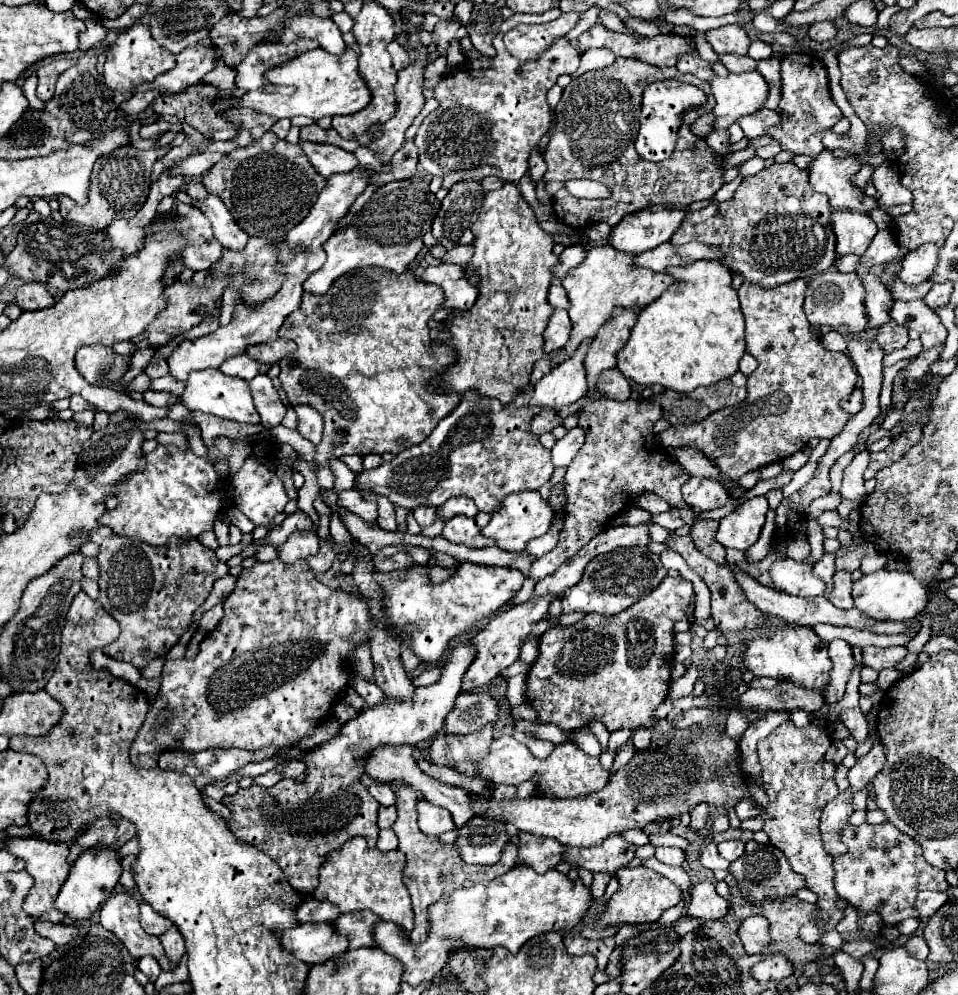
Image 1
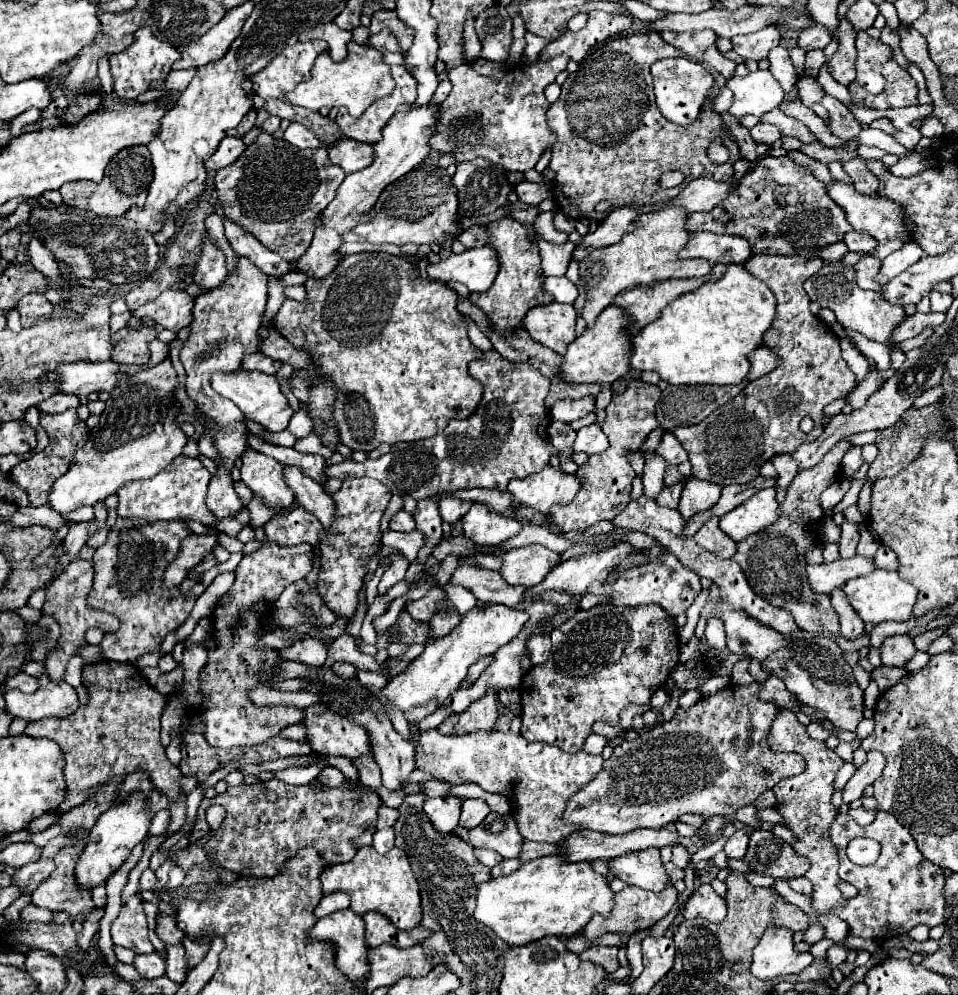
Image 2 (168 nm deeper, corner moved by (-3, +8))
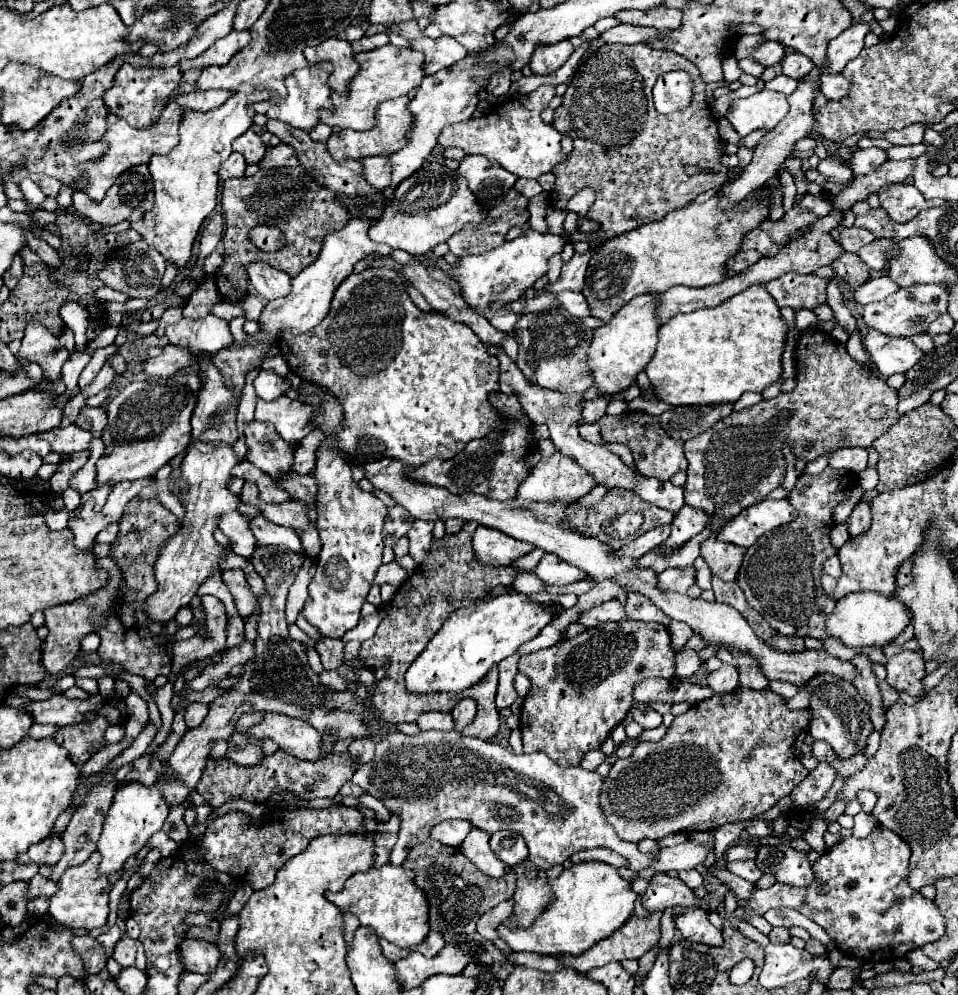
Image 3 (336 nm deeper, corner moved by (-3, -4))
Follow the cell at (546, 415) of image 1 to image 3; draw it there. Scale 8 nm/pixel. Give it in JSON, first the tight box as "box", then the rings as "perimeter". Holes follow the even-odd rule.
{"box":[581,395,611,423],"perimeter":[[[599,395],[591,401],[585,401],[583,403],[583,413],[581,413],[583,423],[595,423],[599,417],[603,417],[609,401],[611,401],[611,397],[607,397],[607,395]]]}

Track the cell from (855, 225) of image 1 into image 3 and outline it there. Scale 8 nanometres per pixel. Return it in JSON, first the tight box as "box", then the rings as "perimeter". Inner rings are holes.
{"box":[857,239,891,271],"perimeter":[[[877,239],[863,247],[857,255],[873,269],[873,271],[885,271],[887,267],[887,251],[891,251],[891,241]]]}

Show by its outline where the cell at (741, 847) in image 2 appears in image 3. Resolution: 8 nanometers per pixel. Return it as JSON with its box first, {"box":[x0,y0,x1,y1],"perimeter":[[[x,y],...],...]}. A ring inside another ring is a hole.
{"box":[727,861,763,885],"perimeter":[[[731,861],[727,863],[727,869],[753,885],[763,877],[763,871],[759,871],[759,867],[753,861]]]}

